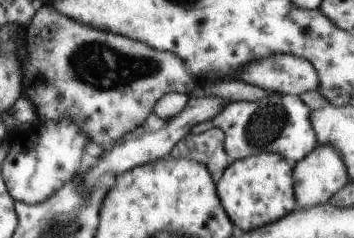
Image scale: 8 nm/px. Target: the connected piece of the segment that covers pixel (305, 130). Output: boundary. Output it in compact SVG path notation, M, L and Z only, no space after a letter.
M275 93L260 101L230 102L214 119L196 124L190 132L201 134L212 128L220 128L225 133L225 150L230 162L259 153L277 153L295 165L312 153L318 144L310 123L310 111L311 109L302 103L300 96Z

